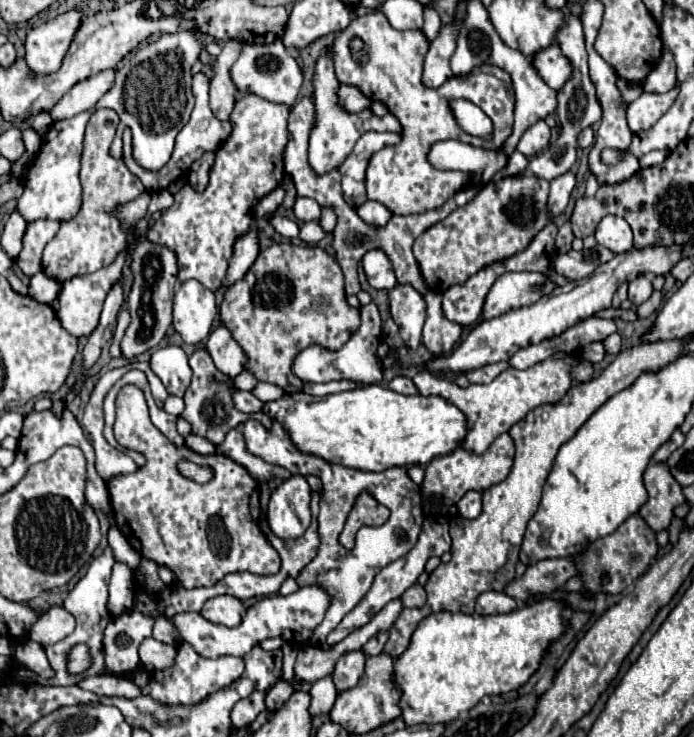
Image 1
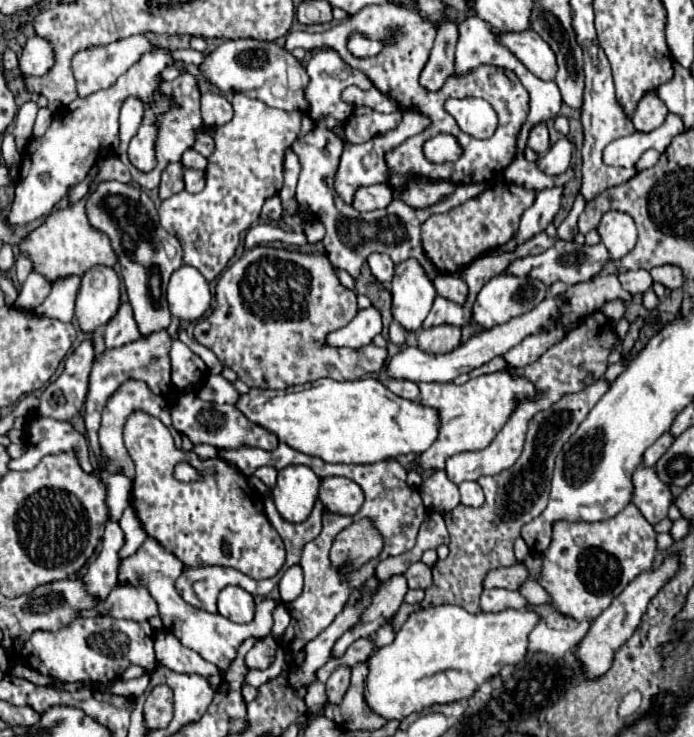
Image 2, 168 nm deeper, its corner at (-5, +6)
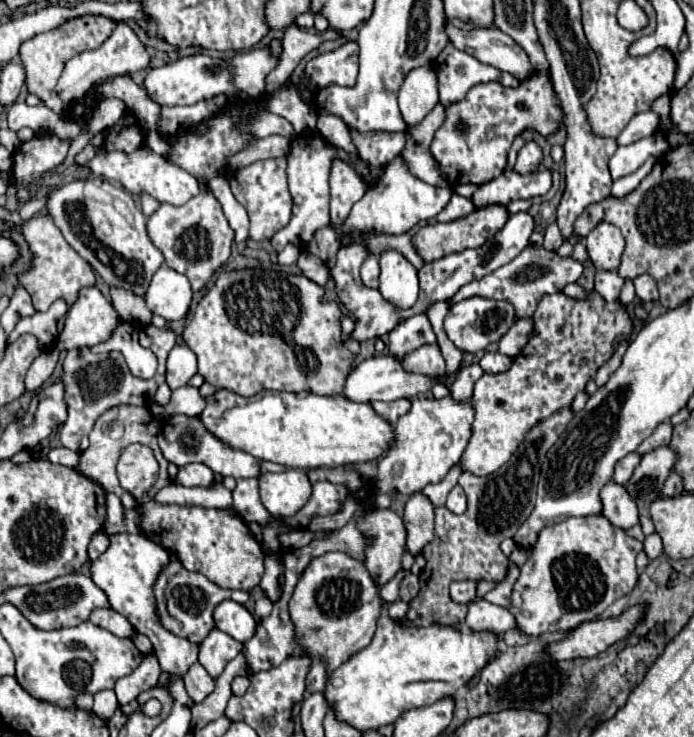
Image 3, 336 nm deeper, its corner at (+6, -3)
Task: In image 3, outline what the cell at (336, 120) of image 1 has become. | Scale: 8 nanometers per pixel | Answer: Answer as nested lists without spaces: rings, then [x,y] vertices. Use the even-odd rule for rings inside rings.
[[[350,130],[358,156],[372,166],[384,166],[404,148],[404,132],[358,132]]]

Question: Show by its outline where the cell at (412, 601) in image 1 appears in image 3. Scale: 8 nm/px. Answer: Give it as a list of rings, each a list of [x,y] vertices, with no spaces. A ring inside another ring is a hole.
[[[396,600],[394,604],[388,606],[388,614],[390,614],[392,620],[400,620],[400,618],[404,618],[404,616],[406,616],[406,610],[408,610],[408,604],[402,602],[402,600]]]

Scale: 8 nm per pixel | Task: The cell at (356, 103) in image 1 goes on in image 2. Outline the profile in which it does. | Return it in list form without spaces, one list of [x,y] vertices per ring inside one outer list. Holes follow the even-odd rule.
[[[333,49],[317,51],[307,65],[307,73],[309,73],[309,85],[305,89],[305,95],[307,95],[311,107],[303,115],[301,133],[291,149],[297,153],[301,165],[299,185],[297,185],[297,201],[301,205],[307,205],[309,211],[313,213],[313,217],[319,223],[323,223],[323,227],[325,227],[323,245],[327,251],[327,259],[335,267],[345,269],[351,277],[357,277],[365,259],[375,251],[387,253],[389,257],[393,257],[393,263],[401,263],[401,261],[413,257],[423,265],[427,275],[431,279],[435,279],[439,275],[439,271],[435,269],[435,265],[431,265],[429,257],[423,253],[423,247],[419,241],[419,227],[435,211],[449,211],[469,199],[475,199],[477,195],[481,195],[485,191],[485,183],[459,185],[451,197],[443,199],[441,203],[437,203],[429,209],[411,209],[399,199],[391,201],[391,205],[387,205],[385,209],[375,209],[369,213],[359,213],[351,205],[345,205],[333,191],[333,175],[335,175],[335,169],[337,169],[337,163],[339,163],[339,157],[343,151],[343,141],[331,131],[331,127],[345,125],[347,117],[355,109],[353,105],[341,101],[341,91],[349,85],[369,89],[373,83],[359,69],[351,69],[339,57],[339,53],[335,53]]]

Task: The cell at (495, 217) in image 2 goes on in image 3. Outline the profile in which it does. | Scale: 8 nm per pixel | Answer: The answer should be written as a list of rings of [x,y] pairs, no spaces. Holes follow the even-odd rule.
[[[490,204],[484,208],[476,208],[472,214],[464,216],[464,218],[458,218],[452,222],[436,222],[436,224],[428,224],[428,226],[420,228],[412,236],[412,244],[424,262],[434,262],[434,260],[440,260],[454,252],[462,252],[468,248],[480,248],[506,224],[508,218],[510,218],[510,214],[508,214],[506,206]]]

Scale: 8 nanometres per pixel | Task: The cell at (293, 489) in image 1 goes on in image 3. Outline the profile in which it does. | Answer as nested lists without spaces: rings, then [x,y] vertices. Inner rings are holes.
[[[288,470],[278,474],[260,474],[260,498],[272,518],[284,520],[294,516],[310,498],[312,484],[304,470]]]

